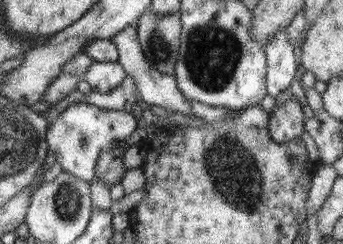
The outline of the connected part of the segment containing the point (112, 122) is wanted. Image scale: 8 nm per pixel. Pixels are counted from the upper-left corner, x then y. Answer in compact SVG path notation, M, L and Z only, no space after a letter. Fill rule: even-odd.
M79 96L71 99L67 108L47 129L47 146L54 152L56 161L64 172L91 183L95 179L95 167L102 150L120 145L138 128L132 111L99 108L86 103Z

